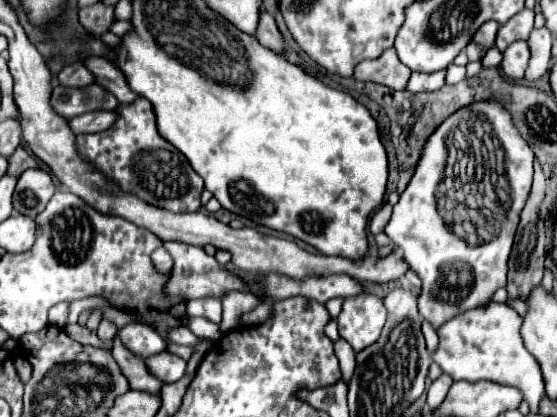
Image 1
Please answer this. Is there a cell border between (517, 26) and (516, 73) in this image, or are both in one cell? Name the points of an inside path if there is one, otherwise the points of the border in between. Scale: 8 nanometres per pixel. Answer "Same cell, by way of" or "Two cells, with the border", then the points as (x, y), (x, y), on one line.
Two cells, with the border (504, 54), (504, 51), (506, 51), (506, 49), (512, 43), (515, 43), (517, 40), (527, 40)

